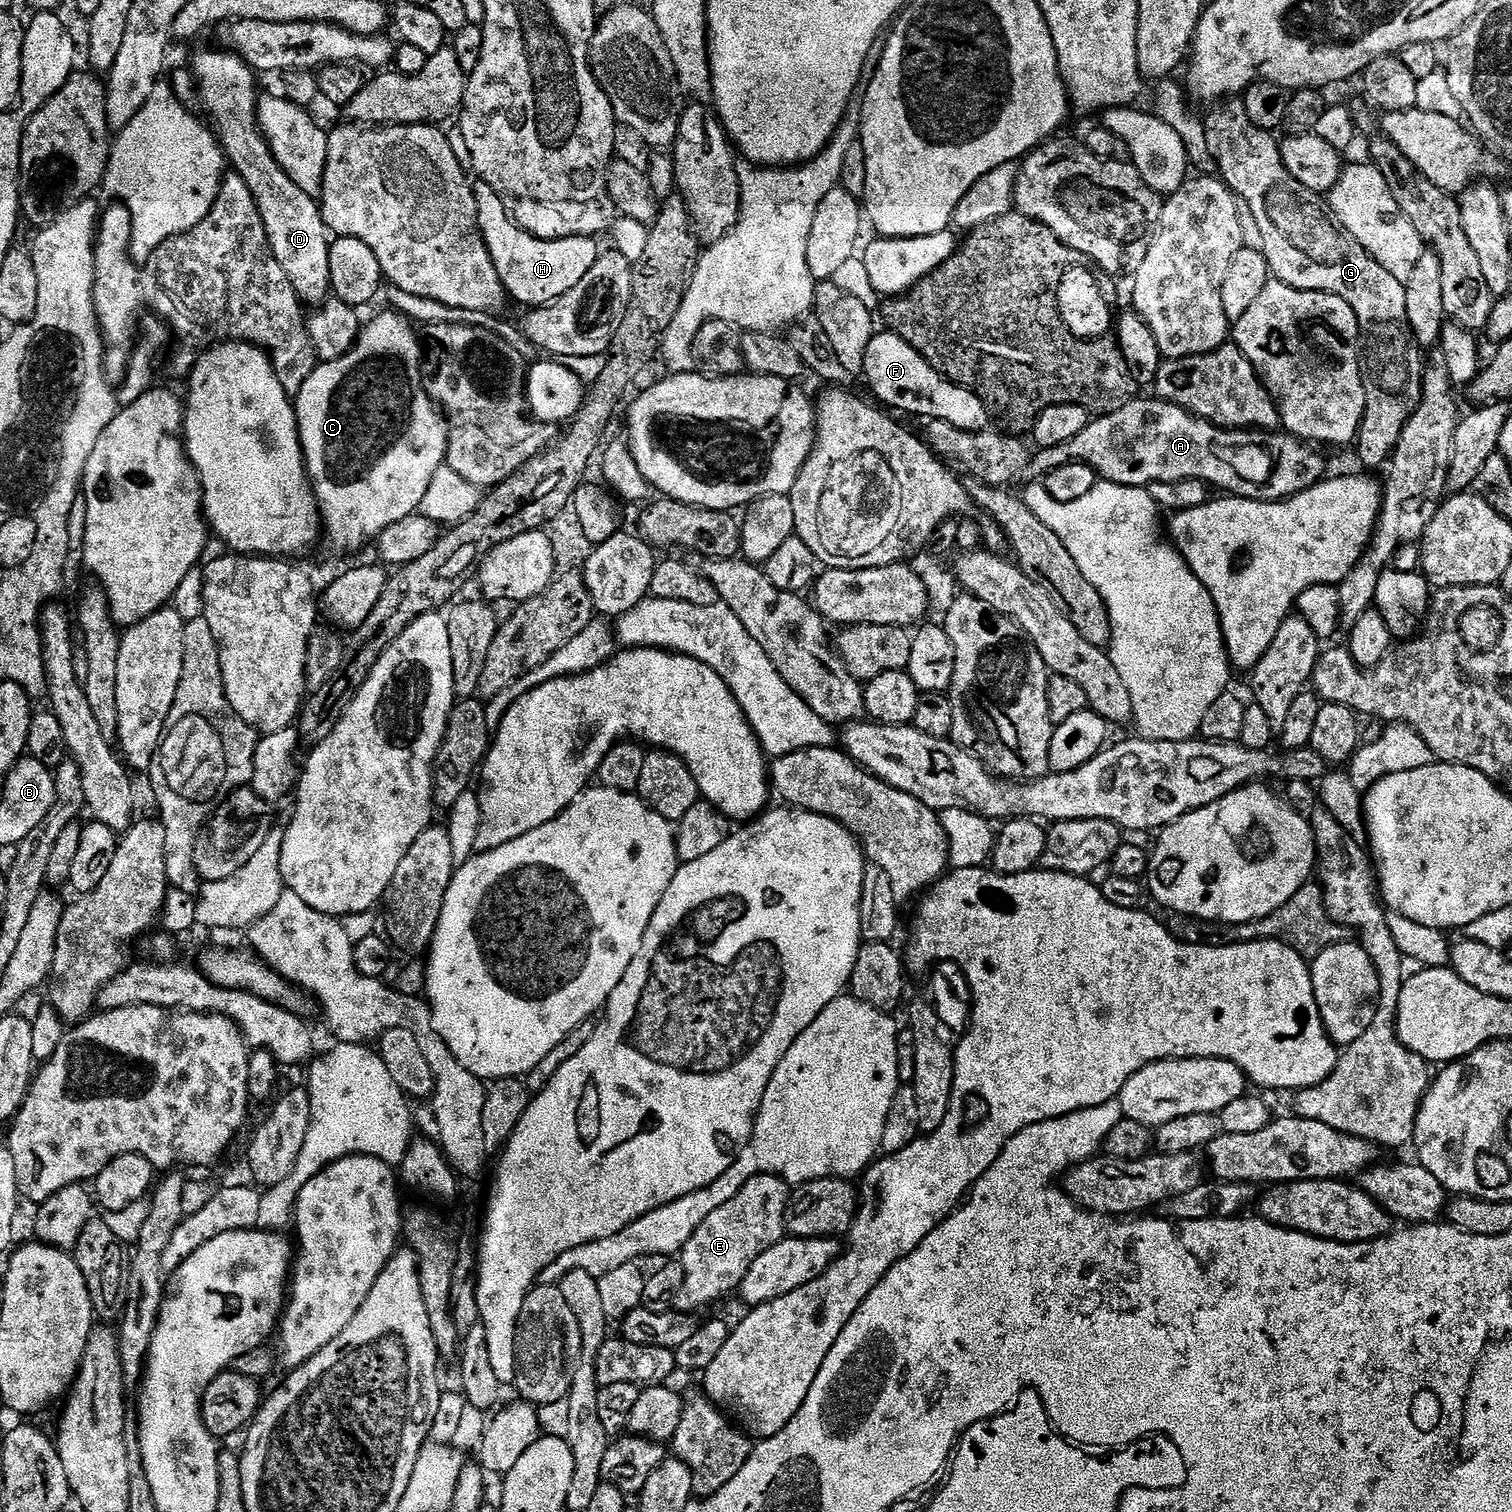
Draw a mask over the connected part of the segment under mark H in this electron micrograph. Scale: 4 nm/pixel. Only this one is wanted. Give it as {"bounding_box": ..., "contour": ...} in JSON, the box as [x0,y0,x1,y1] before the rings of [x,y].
{"bounding_box":[474,182,602,306],"contour":[[[480,182],[475,185],[474,191],[478,226],[484,236],[484,245],[488,247],[505,293],[511,299],[513,296],[518,303],[527,306],[548,304],[566,294],[566,290],[574,290],[574,286],[582,282],[590,266],[594,266],[596,259],[602,255],[602,248],[590,236],[562,236],[559,240],[543,240],[532,236],[524,228],[519,228],[516,221],[505,212],[502,198],[494,194],[491,186]]]}

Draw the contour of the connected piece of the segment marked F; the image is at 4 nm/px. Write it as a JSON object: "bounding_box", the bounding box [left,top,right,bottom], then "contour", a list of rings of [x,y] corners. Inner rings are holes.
{"bounding_box":[863,330,989,432],"contour":[[[887,330],[877,331],[866,350],[863,379],[868,379],[875,399],[889,409],[909,412],[912,416],[924,416],[928,420],[945,420],[968,432],[984,430],[989,427],[988,409],[970,390],[959,388],[945,376],[935,372],[932,367],[907,344],[901,336]]]}

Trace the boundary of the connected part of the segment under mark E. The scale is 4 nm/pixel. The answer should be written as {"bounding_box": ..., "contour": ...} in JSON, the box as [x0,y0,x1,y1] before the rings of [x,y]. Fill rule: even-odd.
{"bounding_box":[675,1174,789,1314],"contour":[[[761,1174],[752,1176],[726,1203],[715,1208],[679,1253],[679,1263],[684,1265],[684,1281],[682,1290],[676,1295],[675,1311],[696,1314],[699,1308],[719,1296],[735,1293],[754,1258],[785,1239],[784,1214],[788,1211],[789,1199],[789,1185],[779,1176]]]}

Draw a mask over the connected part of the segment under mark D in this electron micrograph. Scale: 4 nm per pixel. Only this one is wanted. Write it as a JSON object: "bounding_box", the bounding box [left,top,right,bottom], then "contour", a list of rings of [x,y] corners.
{"bounding_box":[190,51,332,302],"contour":[[[223,51],[200,52],[193,58],[190,71],[198,89],[198,100],[200,96],[205,110],[212,115],[215,135],[231,171],[250,186],[250,194],[254,194],[254,202],[266,226],[270,250],[274,258],[278,258],[278,266],[286,270],[286,278],[290,278],[296,295],[304,302],[323,301],[332,286],[328,253],[330,236],[317,197],[302,191],[290,174],[278,166],[268,140],[260,130],[260,123],[256,121],[257,73],[235,52]]]}

